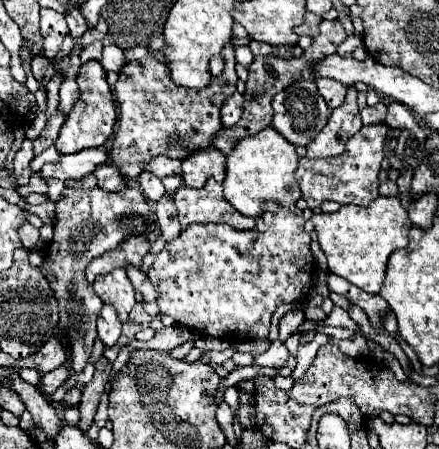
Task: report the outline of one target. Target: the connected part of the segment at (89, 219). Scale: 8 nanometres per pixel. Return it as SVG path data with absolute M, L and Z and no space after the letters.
M65 188L57 200L53 240L45 246L45 262L41 274L45 274L49 286L55 292L59 304L59 334L69 346L69 366L73 372L81 372L91 362L91 350L97 340L97 316L103 308L101 298L91 290L85 278L85 270L93 258L113 250L125 234L141 230L141 222L151 222L151 204L141 198L137 188L125 188L121 194L109 194L101 188L93 190L71 190Z

